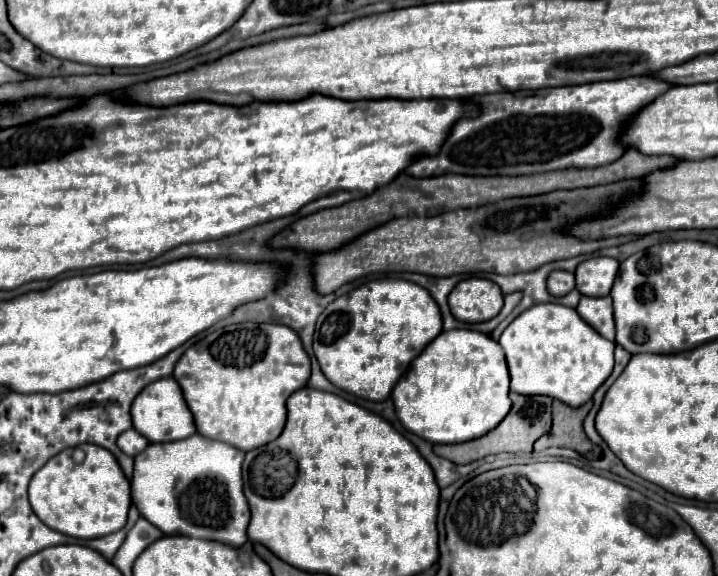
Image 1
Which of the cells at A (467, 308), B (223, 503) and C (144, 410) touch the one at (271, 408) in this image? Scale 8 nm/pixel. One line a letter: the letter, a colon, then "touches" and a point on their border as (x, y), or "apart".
A: apart
B: touches (220, 440)
C: touches (185, 402)

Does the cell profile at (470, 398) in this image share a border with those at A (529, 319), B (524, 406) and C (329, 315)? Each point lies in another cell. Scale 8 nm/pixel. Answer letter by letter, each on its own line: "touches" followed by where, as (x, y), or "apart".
A: touches (506, 364)
B: touches (484, 434)
C: touches (411, 361)

